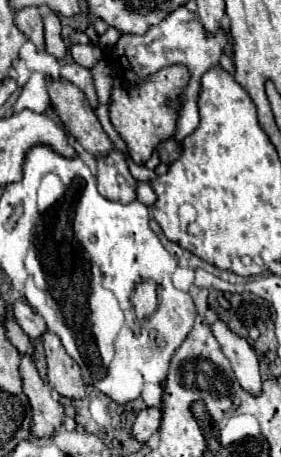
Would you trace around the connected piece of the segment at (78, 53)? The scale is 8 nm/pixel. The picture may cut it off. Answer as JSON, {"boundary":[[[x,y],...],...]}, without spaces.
{"boundary":[[[72,45],[70,51],[72,51],[72,59],[86,69],[92,69],[102,57],[100,47],[94,47],[94,45]]]}

